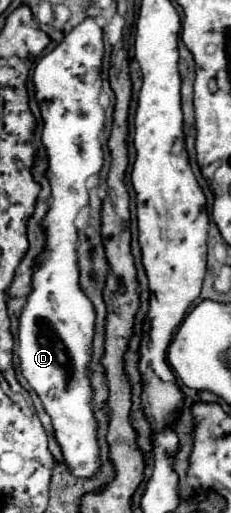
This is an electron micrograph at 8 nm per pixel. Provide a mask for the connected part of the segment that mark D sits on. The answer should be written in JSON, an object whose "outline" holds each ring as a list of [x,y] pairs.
{"outline":[[[86,18],[82,24],[78,24],[72,32],[66,34],[66,38],[46,56],[40,58],[34,70],[34,86],[36,86],[36,98],[40,102],[42,118],[44,118],[44,130],[42,130],[42,142],[50,156],[50,178],[54,180],[58,192],[52,198],[50,212],[44,218],[46,228],[46,250],[38,258],[38,266],[34,268],[32,276],[32,294],[28,296],[28,304],[24,306],[24,312],[20,316],[20,368],[28,384],[36,390],[40,396],[44,410],[52,418],[54,436],[62,450],[62,464],[74,474],[76,478],[94,478],[100,472],[100,448],[98,448],[98,422],[94,418],[92,410],[92,384],[90,384],[90,360],[92,360],[92,340],[94,340],[94,328],[96,328],[96,310],[90,302],[90,298],[80,288],[80,268],[78,268],[78,230],[74,226],[74,218],[82,206],[88,204],[88,190],[86,180],[100,172],[102,168],[102,144],[100,144],[100,132],[104,130],[104,110],[98,104],[98,96],[102,90],[102,78],[100,78],[100,66],[104,58],[104,34],[102,28],[96,24],[94,18]]]}

